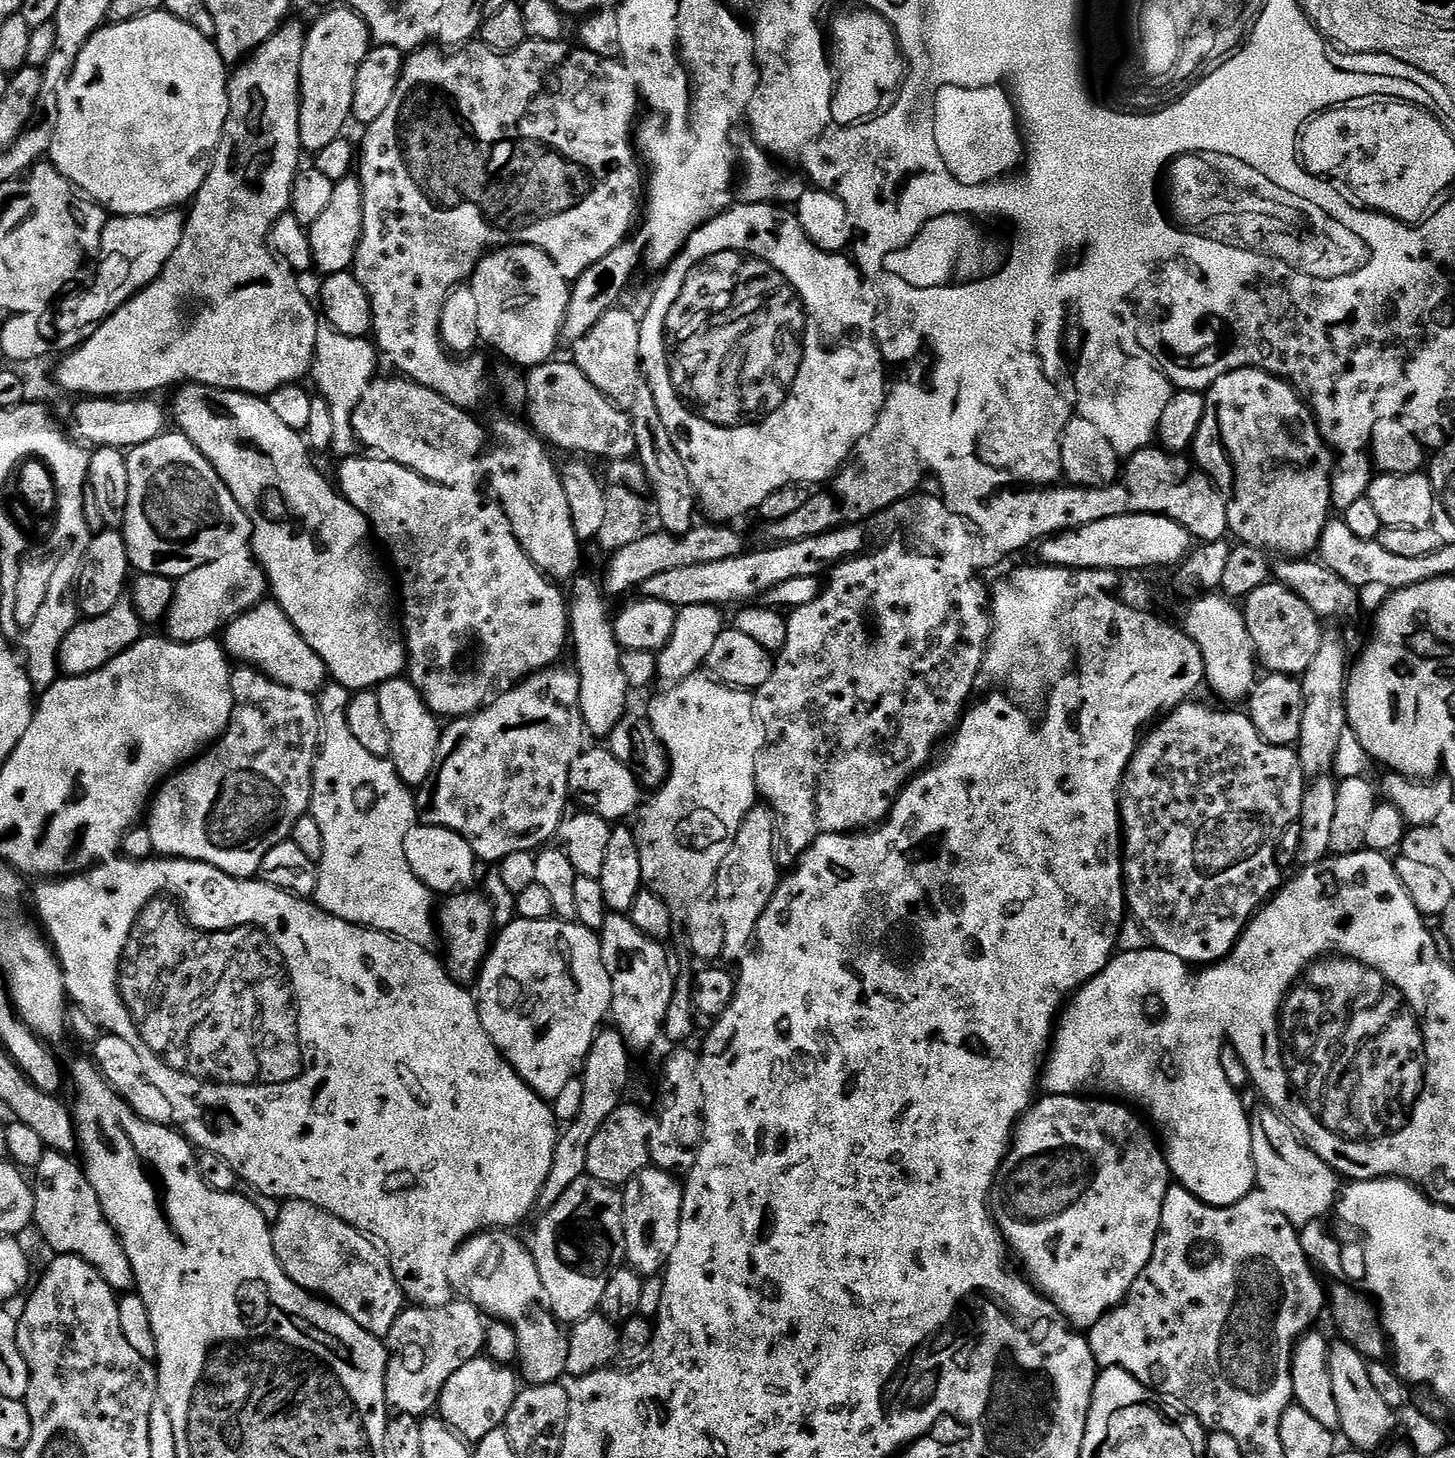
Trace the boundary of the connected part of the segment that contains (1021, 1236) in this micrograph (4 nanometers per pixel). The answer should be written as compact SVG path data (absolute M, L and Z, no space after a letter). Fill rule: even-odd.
M1080 1094L1074 1096L1045 1095L1043 1098L1037 1099L1024 1113L1015 1129L1012 1146L1008 1150L1008 1155L1004 1157L1004 1165L1000 1168L998 1177L998 1187L994 1192L994 1202L996 1200L994 1219L1000 1231L1003 1232L1005 1240L1010 1242L1015 1259L1020 1261L1022 1257L1026 1256L1025 1264L1030 1264L1030 1270L1034 1270L1034 1274L1042 1276L1042 1278L1038 1278L1038 1282L1052 1284L1052 1280L1054 1280L1056 1297L1051 1302L1063 1314L1064 1319L1077 1330L1093 1328L1102 1317L1108 1315L1113 1308L1119 1306L1128 1297L1128 1292L1134 1286L1134 1282L1142 1274L1142 1270L1154 1254L1156 1235L1160 1233L1162 1202L1170 1187L1168 1161L1164 1158L1161 1145L1158 1143L1153 1129L1131 1107L1128 1109L1123 1106L1128 1107L1108 1098L1085 1098Z

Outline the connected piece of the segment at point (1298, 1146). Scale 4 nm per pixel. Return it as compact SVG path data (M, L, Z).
M1260 1106L1257 1112L1253 1111L1250 1116L1252 1122L1252 1157L1256 1167L1256 1188L1264 1192L1270 1202L1294 1225L1303 1226L1306 1224L1315 1224L1332 1208L1332 1203L1336 1200L1336 1191L1339 1190L1341 1181L1338 1174L1314 1150L1308 1147L1305 1141L1301 1140L1295 1132L1292 1131L1292 1125L1285 1120L1279 1112L1267 1106Z

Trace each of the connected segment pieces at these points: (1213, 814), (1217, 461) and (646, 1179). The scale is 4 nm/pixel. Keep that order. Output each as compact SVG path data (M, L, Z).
M1185 702L1167 713L1136 745L1130 766L1120 785L1120 823L1124 841L1124 894L1127 907L1136 920L1148 931L1155 947L1174 954L1189 966L1211 966L1232 953L1232 947L1248 927L1248 921L1281 887L1282 870L1276 865L1276 843L1290 825L1297 823L1302 810L1306 777L1295 747L1266 742L1258 734L1251 715L1240 712L1215 712L1204 704Z
M1228 420L1228 436L1196 436L1194 441L1194 451L1196 450L1196 460L1201 464L1203 471L1207 473L1210 477L1211 482L1219 491L1222 493L1224 497L1224 502L1226 506L1226 514L1228 515L1228 532L1233 536L1236 535L1235 538L1239 543L1249 544L1250 546L1254 546L1255 548L1259 548L1263 550L1265 553L1273 554L1272 552L1280 552L1281 557L1284 558L1308 558L1313 555L1319 549L1320 539L1322 538L1322 530L1324 527L1328 525L1330 519L1330 513L1333 511L1333 504L1331 498L1331 474L1334 463L1334 452L1330 447L1327 440L1325 440L1324 436L1321 434L1319 430L1319 426L1316 424L1316 420Z
M649 1166L639 1172L630 1183L623 1185L624 1197L624 1258L641 1277L659 1276L668 1267L668 1260L678 1246L678 1230L682 1218L684 1184L672 1173L655 1166Z

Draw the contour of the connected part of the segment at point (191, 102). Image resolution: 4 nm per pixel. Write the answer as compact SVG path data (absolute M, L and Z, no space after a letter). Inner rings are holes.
M165 10L121 24L105 23L104 27L88 39L86 46L82 46L77 64L68 77L68 92L59 97L60 110L57 128L53 132L50 162L72 183L73 188L83 193L87 199L96 201L112 216L154 216L179 209L187 205L195 197L198 189L204 185L204 180L208 177L208 167L212 165L212 155L224 137L224 127L228 117L229 79L229 69L220 57L220 51L215 43L199 33L194 26L172 17Z

